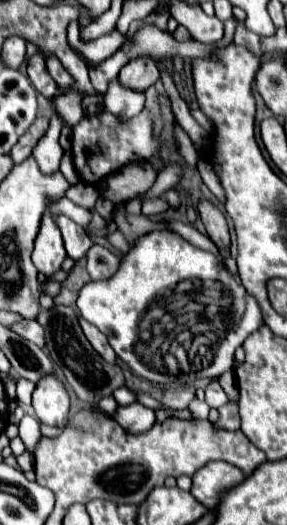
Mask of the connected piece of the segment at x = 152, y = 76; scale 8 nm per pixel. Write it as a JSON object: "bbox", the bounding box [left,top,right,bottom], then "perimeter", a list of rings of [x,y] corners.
{"bbox":[118,57,160,91],"perimeter":[[[142,57],[128,61],[118,77],[124,83],[124,87],[130,87],[134,91],[146,91],[160,79],[160,69],[156,67],[154,59]]]}

